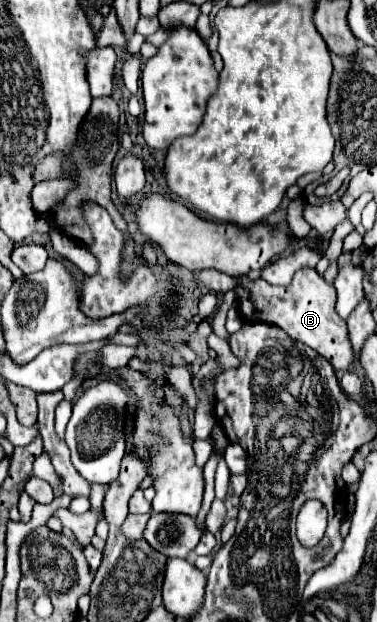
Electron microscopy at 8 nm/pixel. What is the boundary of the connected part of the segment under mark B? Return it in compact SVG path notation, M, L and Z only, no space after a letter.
M299 269L289 289L269 285L267 281L251 281L245 275L239 275L235 285L235 297L243 321L261 321L281 327L293 341L309 345L319 355L323 355L335 369L345 371L355 361L355 353L347 337L347 323L335 313L335 287L327 285L315 269Z

